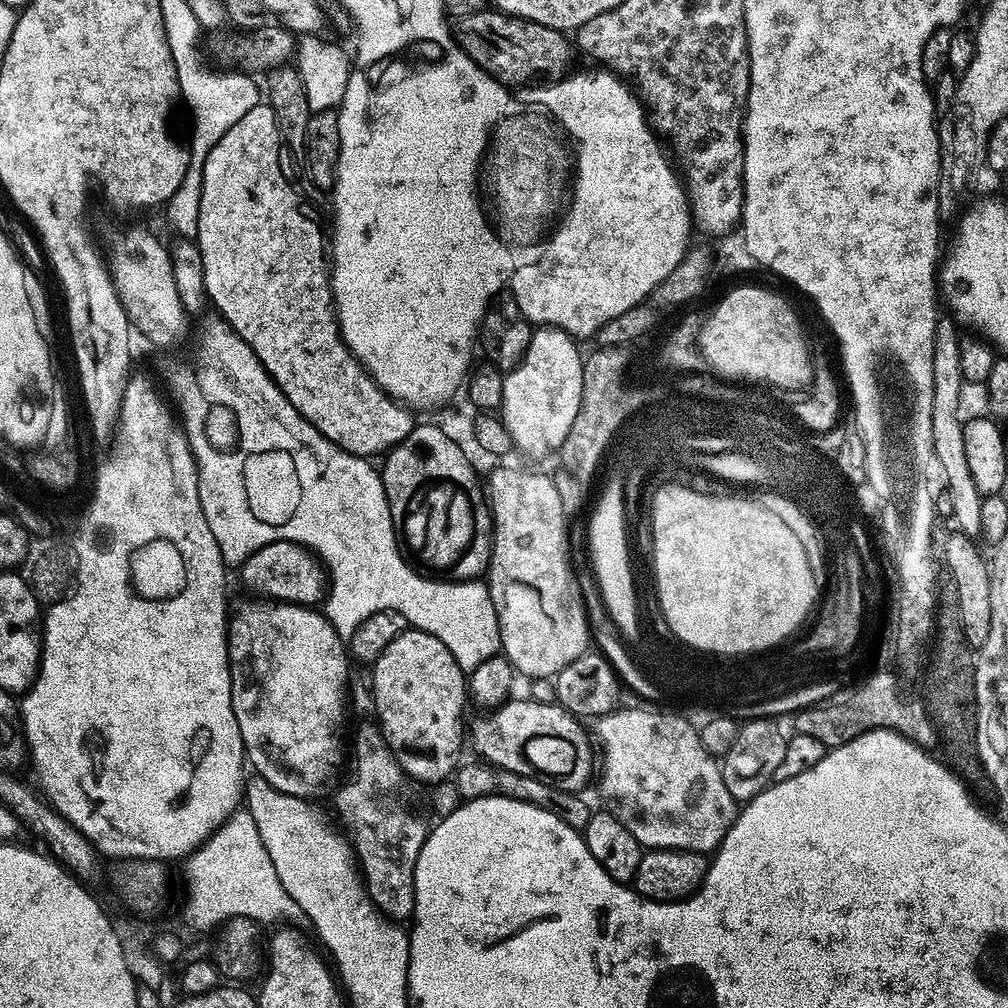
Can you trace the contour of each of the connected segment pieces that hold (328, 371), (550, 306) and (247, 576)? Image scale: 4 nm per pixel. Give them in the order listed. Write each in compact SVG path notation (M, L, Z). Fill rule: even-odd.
M261 102L258 106L254 106L254 110L249 110L244 117L238 118L238 122L234 122L234 126L230 126L230 130L226 130L226 134L222 134L222 138L218 138L218 142L210 150L204 163L202 186L200 187L202 202L198 206L198 230L194 237L194 243L200 247L200 268L204 271L204 288L208 291L213 306L220 311L217 313L248 343L250 350L254 350L254 354L258 354L262 366L272 375L274 382L282 390L282 394L286 394L286 398L294 406L294 410L298 410L298 414L302 414L302 418L310 421L320 433L326 438L330 438L330 442L334 442L342 450L355 456L376 458L376 455L379 457L395 448L411 434L414 419L412 420L411 414L400 405L403 403L386 395L373 382L371 376L358 363L340 336L340 326L336 323L336 310L332 302L330 260L326 255L326 232L325 229L324 232L320 229L319 222L312 217L311 210L313 211L313 209L306 206L301 193L293 185L293 189L288 185L288 180L284 177L283 172L285 169L279 158L281 145L274 110L267 102Z
M607 70L596 71L600 72L580 72L577 76L569 74L562 80L531 87L531 97L545 102L553 112L556 112L560 120L563 120L572 132L575 132L576 139L580 140L579 191L576 193L576 205L572 210L570 221L564 224L563 231L560 231L560 235L556 236L555 243L552 243L551 248L548 248L548 253L543 256L541 264L536 264L536 268L524 268L524 271L520 271L520 275L516 276L516 285L510 289L511 299L516 301L516 305L520 308L520 315L529 324L560 328L573 338L595 337L599 329L606 326L611 319L625 313L631 307L647 301L655 293L662 280L683 260L690 247L688 239L691 238L692 232L694 233L692 209L688 206L688 196L681 177L678 175L677 169L670 163L656 133L649 128L644 114L644 105L637 100L633 89L619 76Z
M289 540L270 542L250 554L242 565L244 580L276 602L316 606L326 596L326 568L315 552Z

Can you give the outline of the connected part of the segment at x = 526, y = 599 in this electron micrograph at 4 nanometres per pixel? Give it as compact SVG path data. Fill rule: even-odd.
M501 466L494 469L486 480L486 492L490 497L490 511L492 514L492 558L488 562L488 571L486 573L486 583L488 593L494 602L494 610L498 614L498 626L500 627L500 646L503 655L507 656L513 669L524 676L533 676L536 680L555 678L574 658L578 658L583 652L589 651L590 635L588 631L588 615L582 602L582 594L578 590L576 573L572 570L572 561L570 551L568 552L568 524L569 517L564 516L562 510L562 501L558 498L558 491L551 475L543 476L540 472L527 472L524 468L507 468Z

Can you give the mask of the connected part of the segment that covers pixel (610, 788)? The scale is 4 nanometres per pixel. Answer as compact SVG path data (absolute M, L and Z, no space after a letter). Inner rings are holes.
M655 707L627 708L599 717L596 732L604 746L604 777L600 788L609 800L616 817L634 834L634 838L648 850L679 850L682 852L715 853L725 834L736 821L738 808L720 773L717 757L702 746L697 725L684 716L672 712L655 712ZM692 804L704 804L692 812Z

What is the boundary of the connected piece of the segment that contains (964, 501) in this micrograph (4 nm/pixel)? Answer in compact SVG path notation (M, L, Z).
M941 317L936 324L934 348L934 402L931 410L931 429L934 437L935 453L942 463L947 495L950 494L952 512L957 529L970 537L977 537L981 530L981 502L983 497L974 486L965 456L964 423L980 417L983 401L974 394L962 394L966 381L961 373L960 337L958 328L951 317Z

